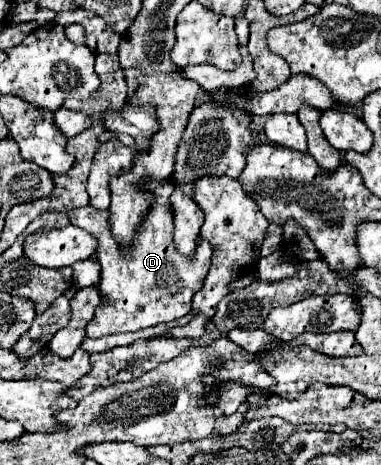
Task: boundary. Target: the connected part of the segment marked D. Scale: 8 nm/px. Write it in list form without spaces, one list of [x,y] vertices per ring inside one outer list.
[[[171,179],[145,181],[141,189],[155,195],[149,213],[135,229],[133,245],[121,247],[111,235],[109,209],[95,209],[91,205],[71,209],[67,213],[71,225],[89,231],[97,239],[97,261],[101,263],[101,305],[87,325],[87,337],[105,337],[121,331],[139,331],[149,325],[175,321],[191,311],[191,299],[201,289],[209,265],[213,247],[205,239],[197,239],[197,249],[191,257],[183,257],[173,247],[173,211],[169,195],[175,185]]]

